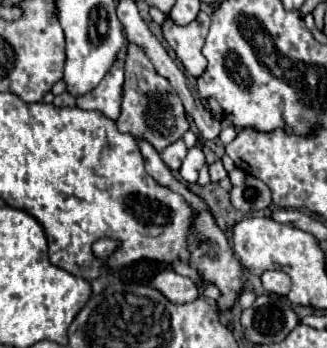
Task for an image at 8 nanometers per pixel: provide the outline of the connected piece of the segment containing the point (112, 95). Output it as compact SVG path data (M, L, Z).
M115 60L115 64L105 74L99 86L95 86L91 92L83 96L77 96L77 108L99 110L105 116L117 120L123 98L123 66L125 66L123 60Z

